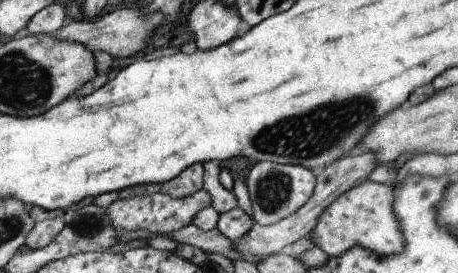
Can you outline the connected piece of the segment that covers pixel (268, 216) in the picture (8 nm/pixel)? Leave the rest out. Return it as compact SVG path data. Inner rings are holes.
M258 161L245 178L253 206L252 220L261 225L273 225L294 214L312 196L316 177L307 166Z

